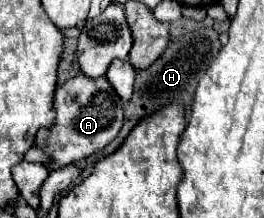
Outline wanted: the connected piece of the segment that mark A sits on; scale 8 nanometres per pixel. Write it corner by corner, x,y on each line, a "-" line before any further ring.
77,74
65,86
57,88
53,110
55,110
55,124
51,128
41,128
35,136
37,142
35,148
43,150
51,158
51,162
47,164
49,172
73,164
77,160
83,160
93,152
101,150
107,142
111,142
117,136
117,132
123,126
121,100
105,78
89,80
87,76

